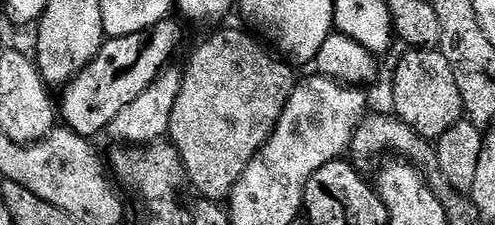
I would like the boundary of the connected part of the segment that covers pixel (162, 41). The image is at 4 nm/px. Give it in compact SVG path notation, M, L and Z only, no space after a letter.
M168 17L163 22L145 29L141 33L129 33L129 37L108 38L103 44L103 48L97 53L97 57L77 77L73 77L71 82L62 88L63 104L58 104L57 111L65 122L66 130L75 131L83 139L94 140L95 135L103 135L107 126L125 109L125 105L133 105L137 99L149 87L153 81L168 66L167 63L175 55L175 50L179 47L179 42L183 39L183 31L174 23L174 18Z

